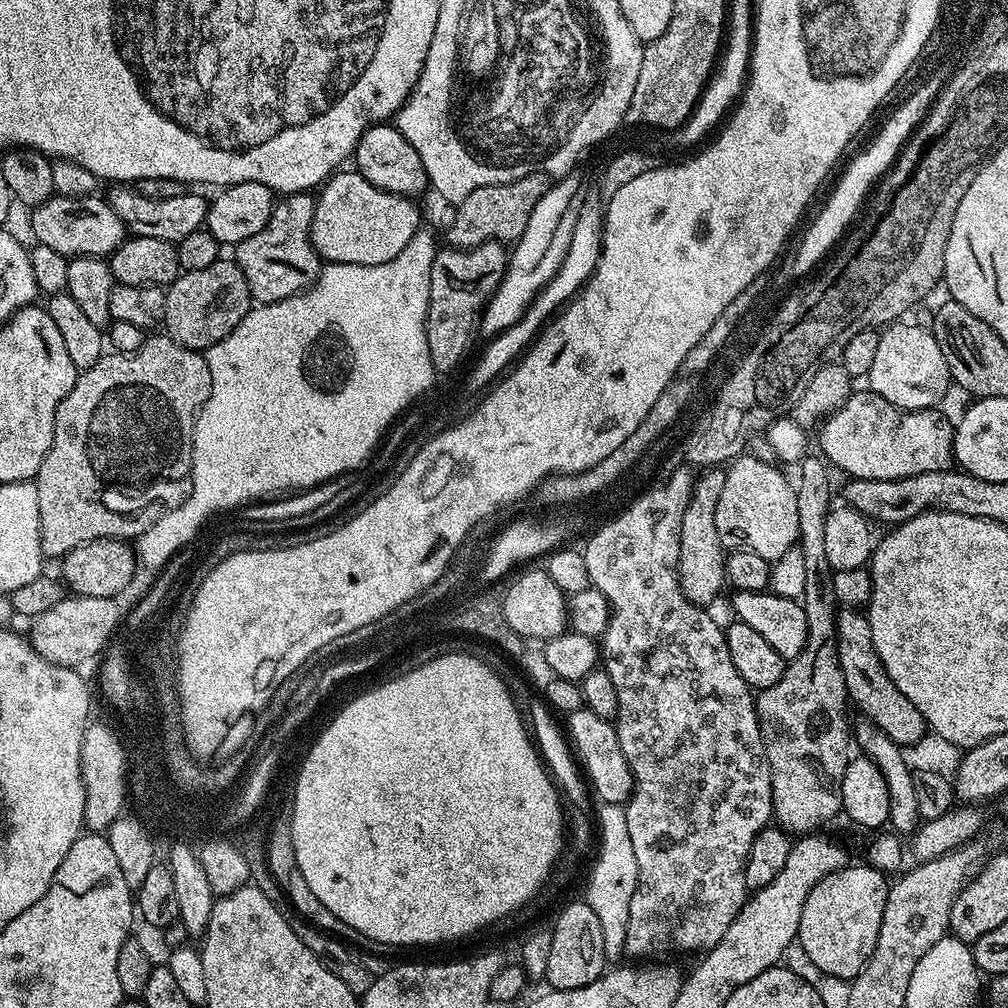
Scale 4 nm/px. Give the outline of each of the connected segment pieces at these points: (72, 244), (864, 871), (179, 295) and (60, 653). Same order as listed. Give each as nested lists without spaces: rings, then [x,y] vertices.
[[[53,194],[46,202],[31,209],[32,236],[36,244],[50,246],[58,254],[66,257],[98,256],[107,258],[112,251],[126,239],[126,229],[118,214],[108,204],[107,199],[100,200],[96,194],[72,199],[68,196]]]
[[[867,862],[851,868],[839,868],[834,874],[822,878],[800,911],[800,935],[798,948],[820,972],[836,980],[851,982],[866,966],[874,946],[878,942],[878,930],[882,930],[882,910],[886,910],[886,898],[890,880]]]
[[[221,258],[203,270],[181,271],[174,283],[167,285],[164,294],[164,318],[162,321],[167,335],[174,342],[187,348],[207,350],[214,346],[254,306],[250,288],[246,286],[246,276],[236,265],[235,259]]]
[[[65,595],[64,599],[58,601],[54,606],[50,606],[50,610],[38,614],[31,621],[32,629],[26,632],[27,639],[32,641],[33,650],[42,658],[46,658],[46,662],[54,662],[58,666],[79,669],[80,664],[86,663],[87,660],[94,659],[93,661],[95,661],[117,635],[115,634],[116,627],[122,624],[122,612],[120,616],[120,608],[116,603],[117,601],[113,598]]]

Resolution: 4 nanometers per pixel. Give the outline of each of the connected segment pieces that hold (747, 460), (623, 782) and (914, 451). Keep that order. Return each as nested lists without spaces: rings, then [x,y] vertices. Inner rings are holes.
[[[741,454],[727,465],[725,486],[714,515],[724,550],[745,548],[775,562],[798,544],[802,500],[796,497],[791,482],[775,466],[775,463],[760,460],[754,454]]]
[[[582,707],[566,717],[566,736],[595,799],[597,796],[600,804],[627,805],[632,796],[632,771],[626,762],[626,754],[622,754],[615,723],[607,716],[599,716],[594,710]]]
[[[853,391],[849,400],[835,414],[819,425],[821,448],[819,451],[833,469],[841,468],[846,474],[845,477],[857,480],[897,480],[898,478],[910,478],[914,474],[930,474],[934,470],[947,472],[953,467],[952,433],[954,424],[951,419],[948,421],[940,413],[939,407],[915,410],[899,408],[886,402],[886,398],[882,398],[874,391],[863,391]]]

